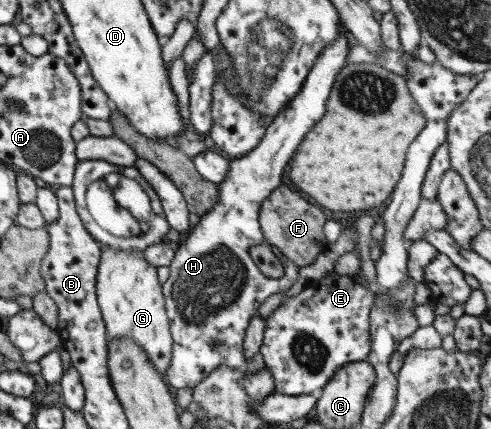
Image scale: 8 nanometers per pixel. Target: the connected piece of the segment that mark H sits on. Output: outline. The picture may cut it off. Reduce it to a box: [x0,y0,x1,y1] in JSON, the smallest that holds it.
[161,19,352,391]

